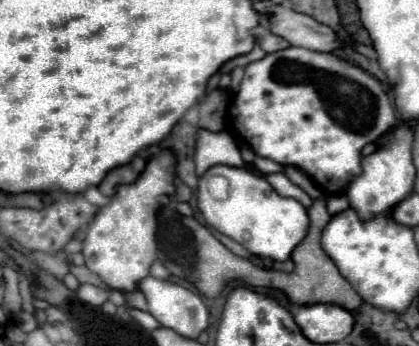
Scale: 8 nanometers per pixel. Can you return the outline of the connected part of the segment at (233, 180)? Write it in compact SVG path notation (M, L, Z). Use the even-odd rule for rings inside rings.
M217 165L211 167L203 177L199 177L197 207L203 213L209 227L241 243L253 255L269 257L275 261L287 261L291 257L291 251L305 237L309 227L309 217L301 203L289 197L281 197L267 183L265 177L243 167ZM213 175L223 175L229 181L229 197L225 201L215 201L207 191L207 179Z

